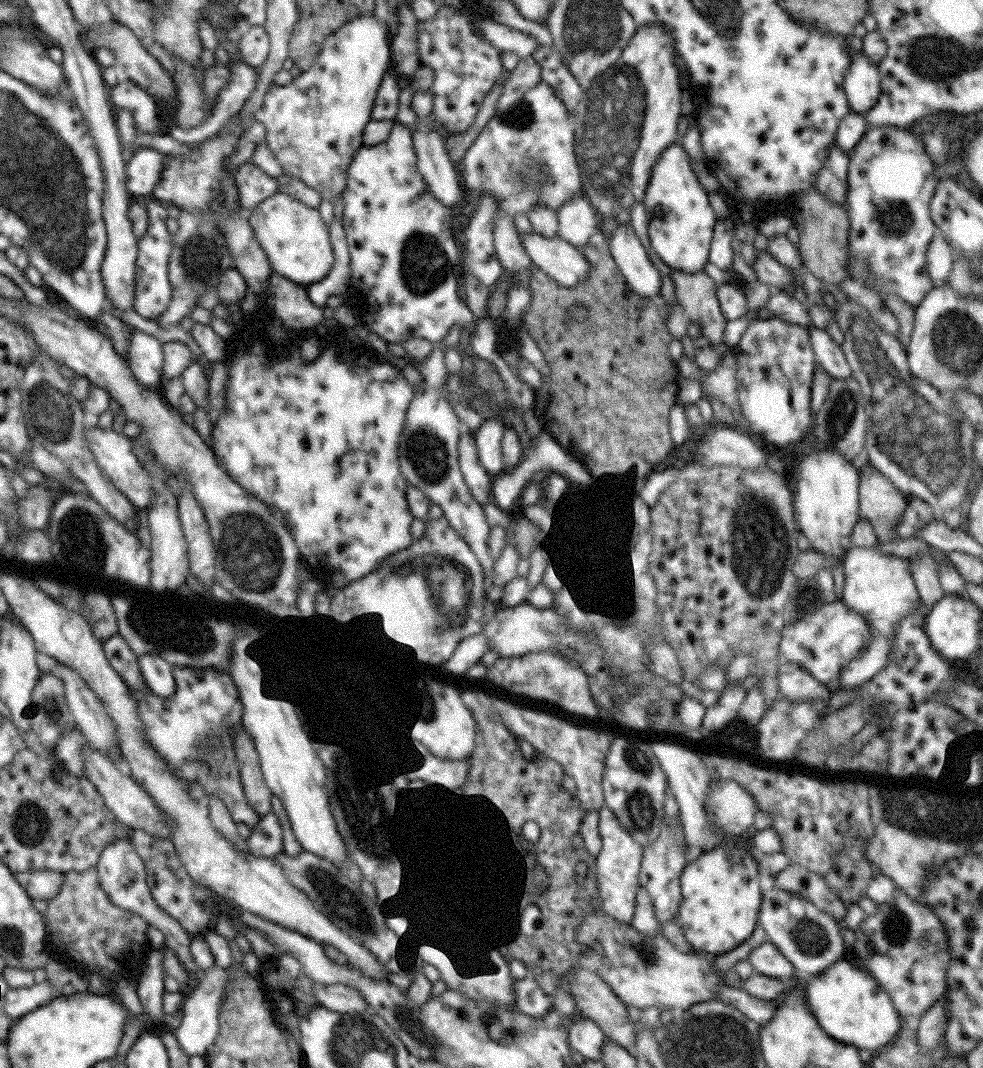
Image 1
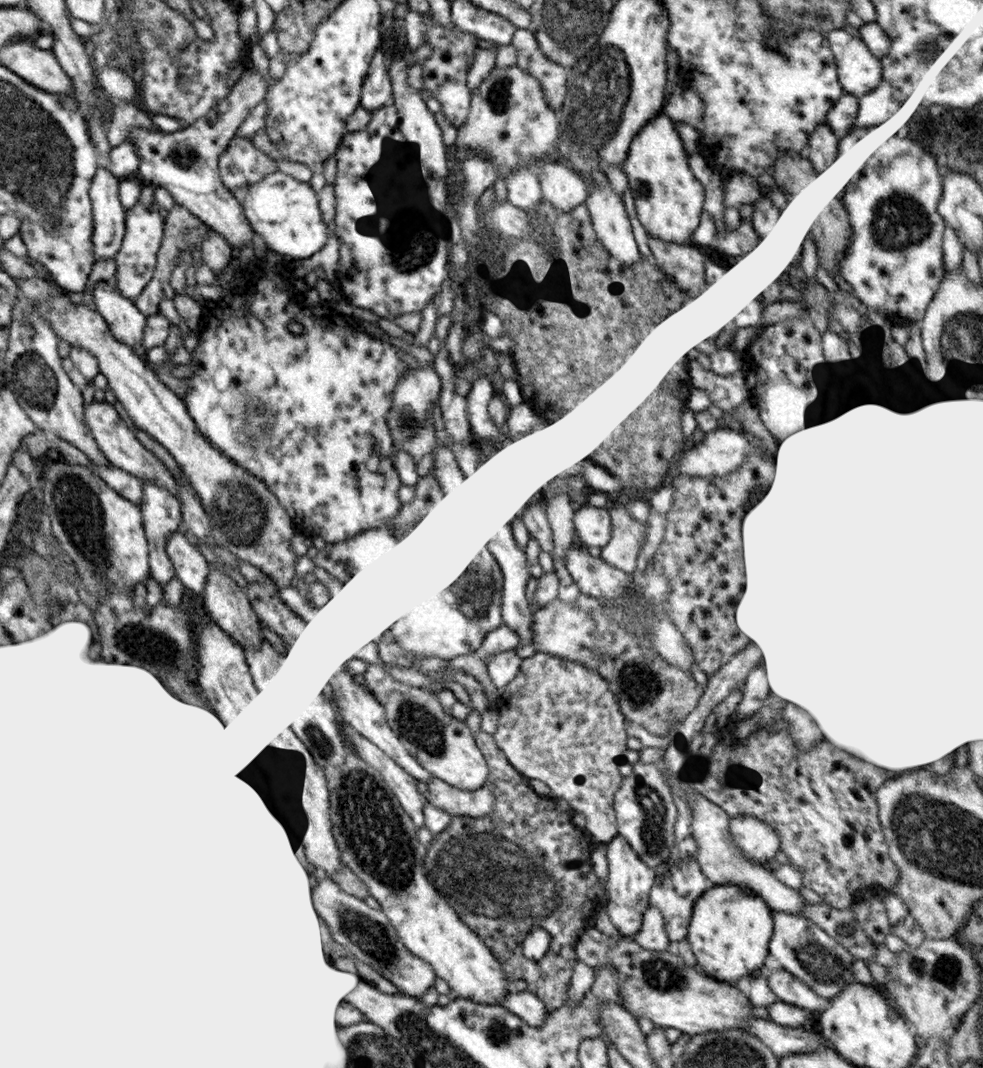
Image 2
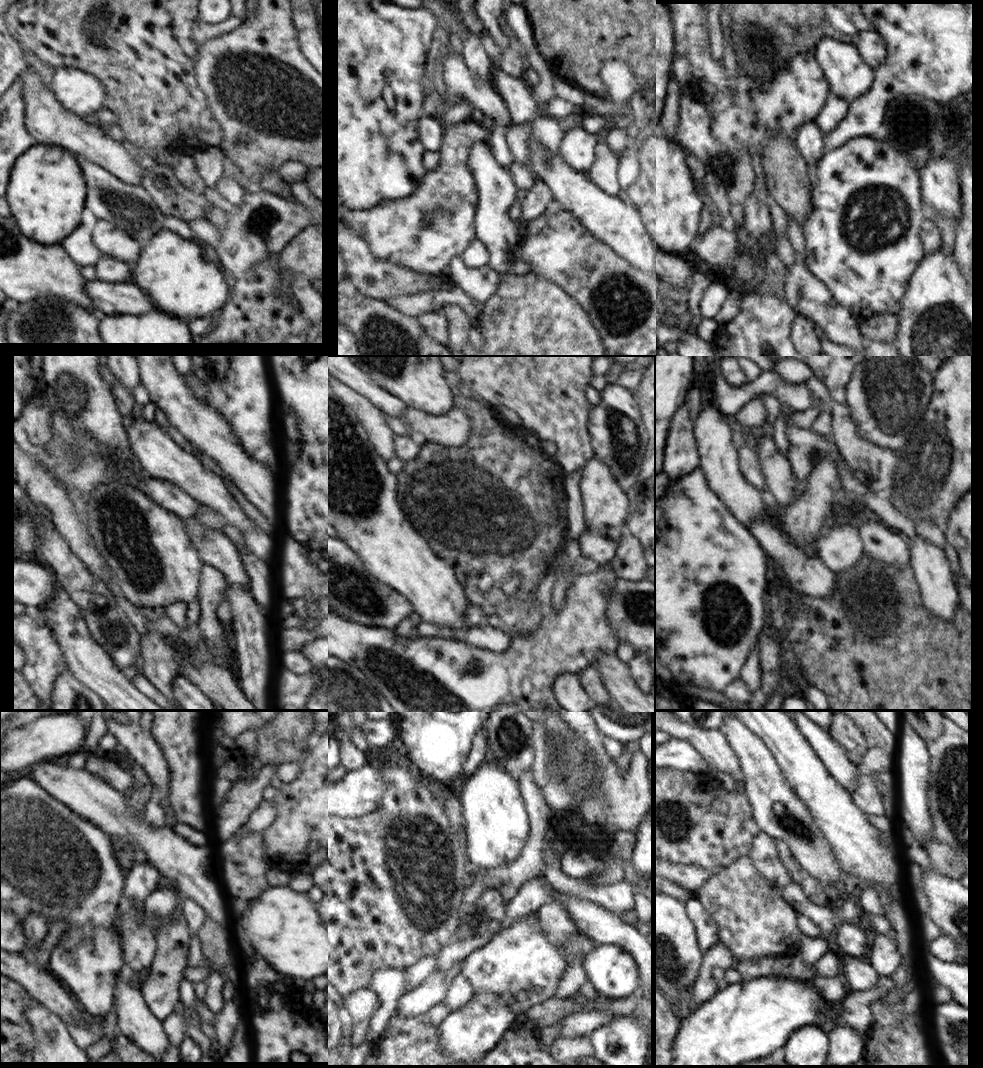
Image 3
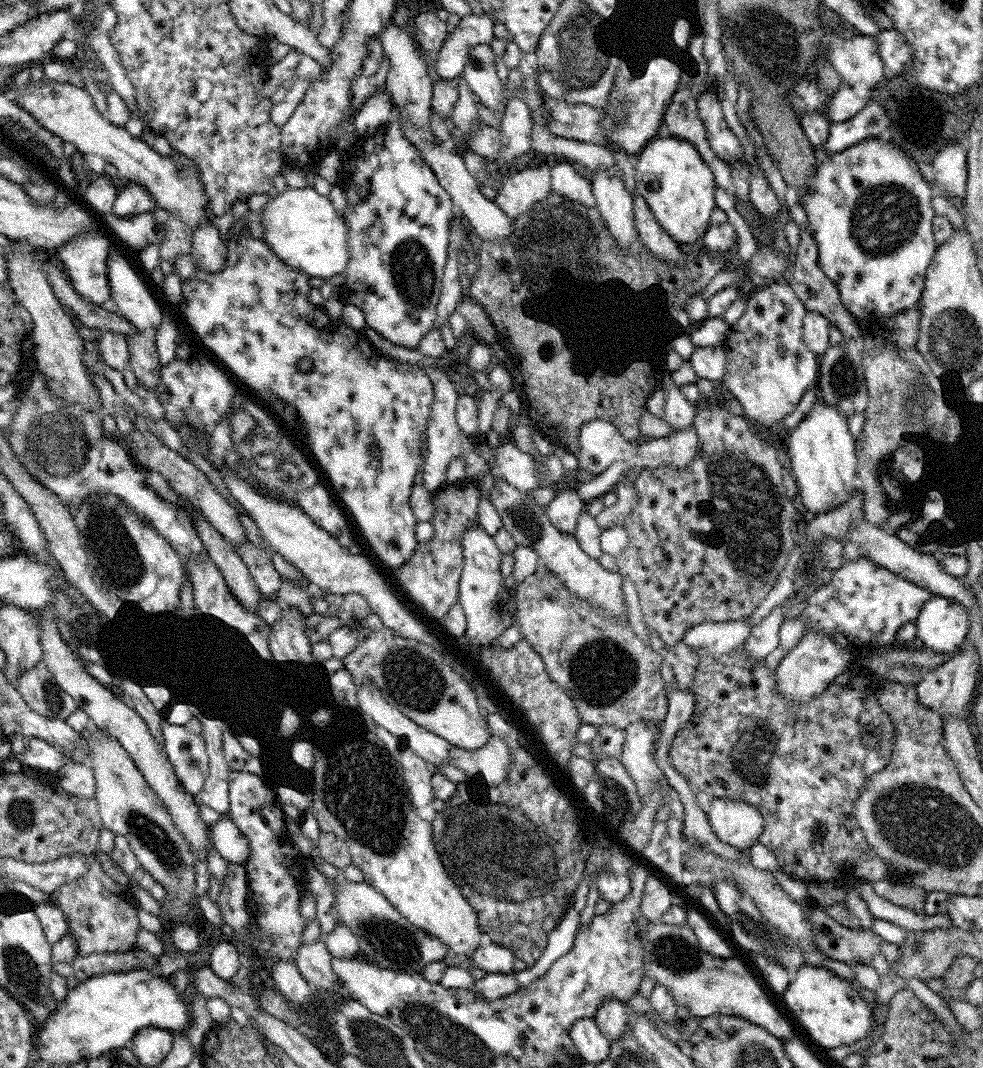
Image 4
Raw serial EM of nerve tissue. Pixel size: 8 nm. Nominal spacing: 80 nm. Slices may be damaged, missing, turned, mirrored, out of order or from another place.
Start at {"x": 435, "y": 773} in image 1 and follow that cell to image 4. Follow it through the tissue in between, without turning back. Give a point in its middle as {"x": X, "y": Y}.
{"x": 489, "y": 765}

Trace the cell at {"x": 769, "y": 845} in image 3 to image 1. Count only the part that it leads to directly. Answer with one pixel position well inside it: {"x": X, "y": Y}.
{"x": 122, "y": 874}

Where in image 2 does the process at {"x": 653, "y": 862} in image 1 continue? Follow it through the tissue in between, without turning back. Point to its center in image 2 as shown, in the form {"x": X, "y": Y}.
{"x": 680, "y": 882}

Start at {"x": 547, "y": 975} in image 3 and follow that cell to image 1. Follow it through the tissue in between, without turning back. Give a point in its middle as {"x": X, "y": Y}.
{"x": 824, "y": 643}

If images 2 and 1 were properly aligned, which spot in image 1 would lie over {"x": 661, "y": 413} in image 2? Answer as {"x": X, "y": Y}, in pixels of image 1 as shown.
{"x": 646, "y": 409}

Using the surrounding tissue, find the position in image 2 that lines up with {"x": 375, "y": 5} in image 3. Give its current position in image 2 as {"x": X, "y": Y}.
{"x": 359, "y": 342}

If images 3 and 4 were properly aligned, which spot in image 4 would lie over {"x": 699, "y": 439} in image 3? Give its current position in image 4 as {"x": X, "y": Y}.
{"x": 393, "y": 92}

